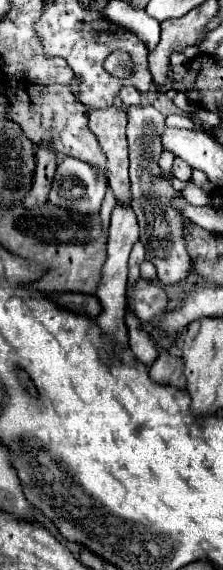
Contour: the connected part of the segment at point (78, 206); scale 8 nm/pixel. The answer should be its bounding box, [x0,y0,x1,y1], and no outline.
[48,157,106,213]

